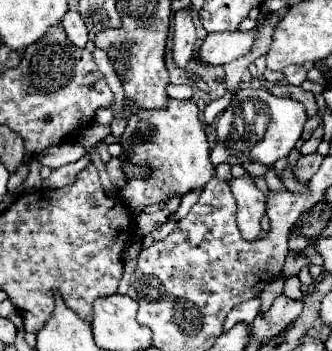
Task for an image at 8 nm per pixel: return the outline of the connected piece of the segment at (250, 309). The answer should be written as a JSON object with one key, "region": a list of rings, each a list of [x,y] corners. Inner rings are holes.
{"region":[[[252,298],[248,302],[242,302],[238,306],[234,306],[234,310],[230,310],[230,314],[226,316],[226,322],[224,322],[224,330],[230,330],[234,324],[238,322],[248,322],[252,324],[256,314],[260,312],[260,300],[258,298]]]}

